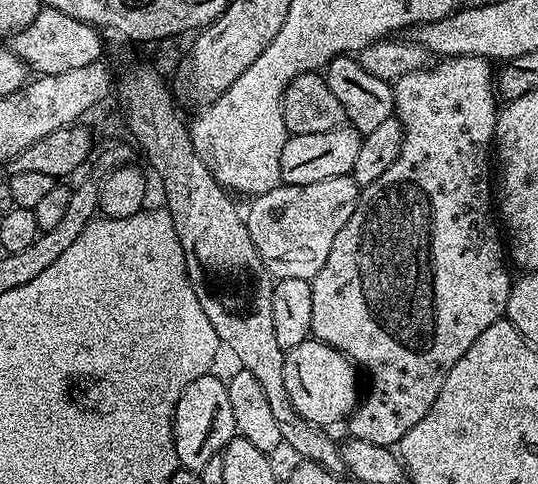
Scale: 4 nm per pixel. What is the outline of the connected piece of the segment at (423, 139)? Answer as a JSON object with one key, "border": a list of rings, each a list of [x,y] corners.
{"border":[[[455,55],[442,58],[440,61],[434,62],[428,67],[424,67],[422,71],[407,73],[403,78],[396,80],[395,86],[393,87],[393,110],[396,119],[399,120],[401,127],[405,131],[403,133],[403,145],[399,149],[399,157],[395,157],[395,165],[391,165],[391,169],[387,169],[387,173],[383,173],[383,177],[379,177],[379,181],[371,181],[371,185],[367,185],[360,192],[355,213],[351,213],[351,221],[347,221],[347,225],[343,225],[343,229],[339,229],[339,237],[335,237],[335,245],[331,245],[331,253],[327,253],[327,261],[323,265],[323,269],[319,269],[319,273],[311,280],[313,284],[313,292],[311,293],[312,338],[317,339],[321,343],[331,345],[336,351],[341,351],[349,356],[364,374],[365,371],[369,374],[369,392],[367,392],[366,395],[364,392],[363,398],[358,402],[352,415],[349,416],[347,428],[349,427],[348,434],[352,436],[352,438],[369,441],[371,445],[393,447],[394,445],[400,444],[401,439],[407,433],[407,429],[411,429],[411,425],[416,425],[418,421],[423,421],[427,409],[431,409],[431,405],[435,405],[435,397],[439,397],[439,389],[443,389],[443,381],[447,381],[447,373],[451,373],[451,368],[454,367],[455,361],[459,361],[459,357],[463,357],[463,353],[467,353],[467,349],[471,349],[471,345],[475,345],[475,337],[479,337],[479,333],[483,333],[483,329],[487,329],[487,325],[491,325],[497,319],[502,318],[507,309],[509,288],[511,286],[511,278],[509,279],[510,264],[507,262],[507,247],[503,242],[503,231],[499,226],[498,220],[495,218],[495,187],[494,184],[489,184],[489,159],[491,163],[491,156],[495,151],[495,132],[499,114],[499,99],[495,94],[495,71],[494,68],[491,69],[489,67],[492,66],[488,59],[480,59],[474,55]]]}

